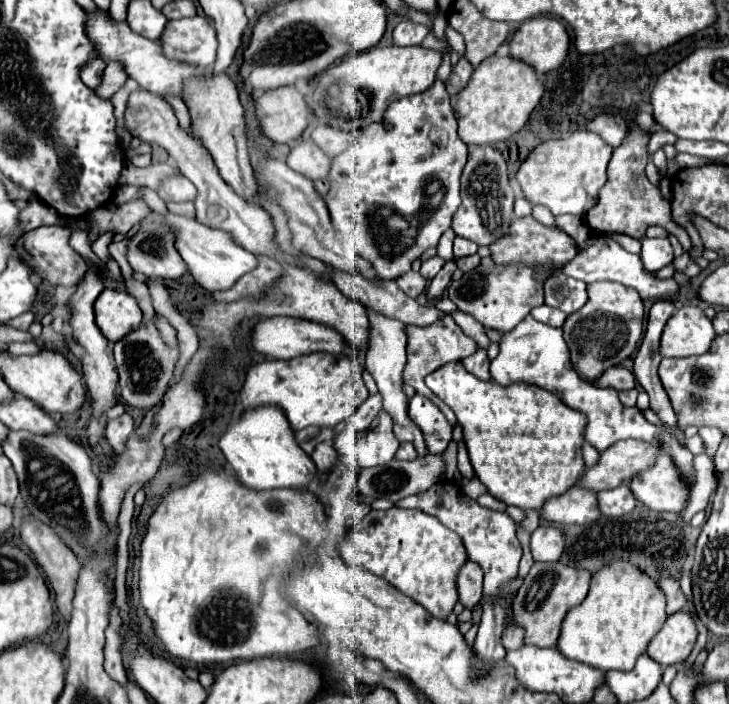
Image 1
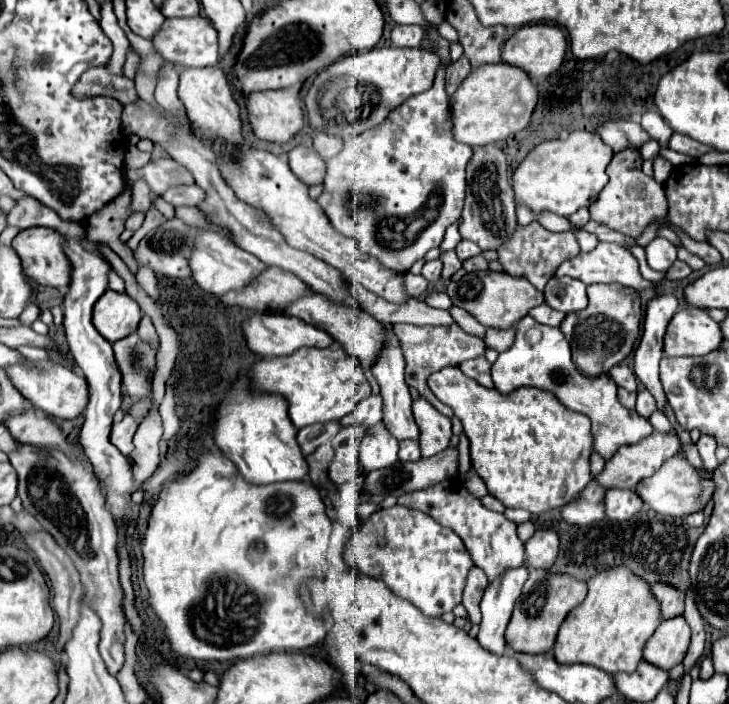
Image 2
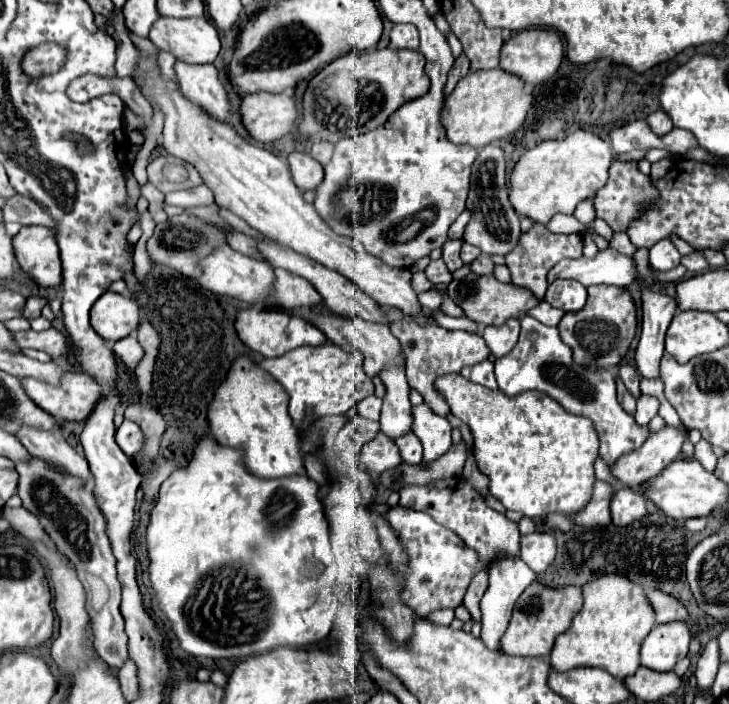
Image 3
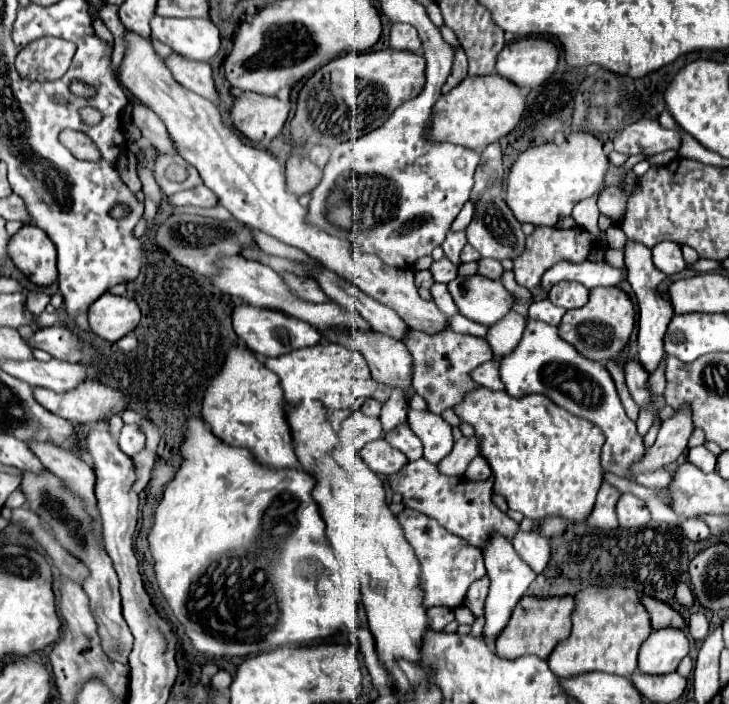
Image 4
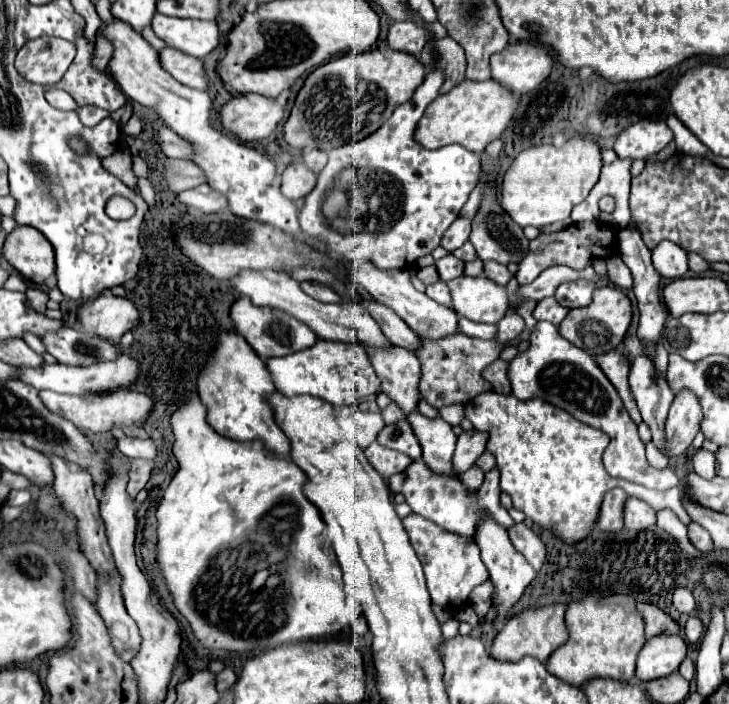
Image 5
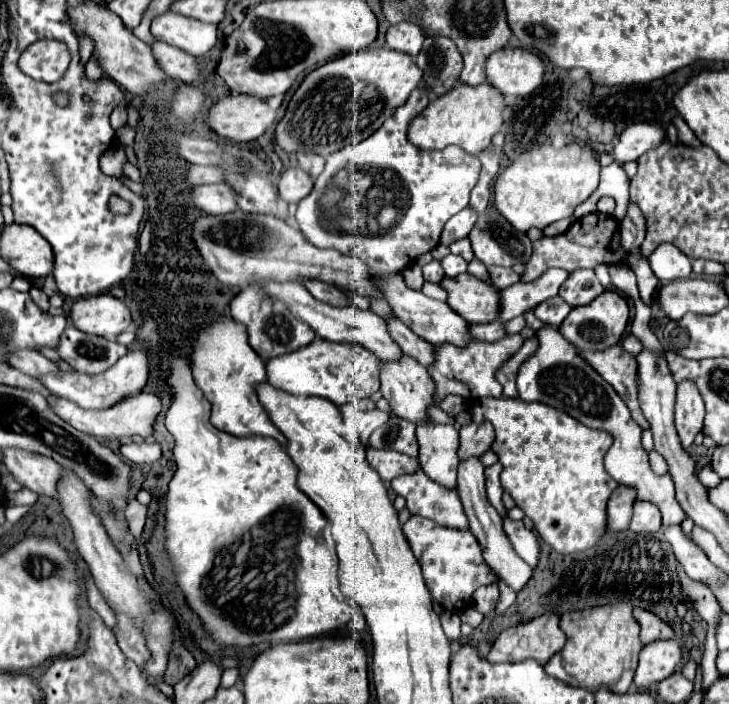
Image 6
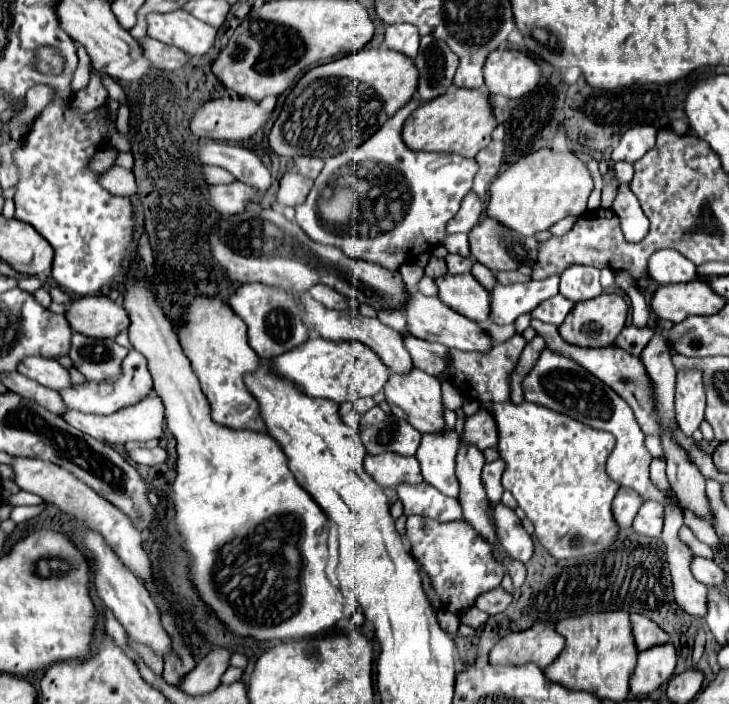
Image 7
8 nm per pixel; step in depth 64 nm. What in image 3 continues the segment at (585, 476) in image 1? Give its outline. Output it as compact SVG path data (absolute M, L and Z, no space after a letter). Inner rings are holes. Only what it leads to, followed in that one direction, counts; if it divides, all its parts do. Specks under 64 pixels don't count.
M664 426L664 430L650 434L640 450L636 448L628 454L622 454L622 458L614 466L610 466L610 472L624 486L638 486L656 476L664 466L680 456L682 440L684 438L680 430Z

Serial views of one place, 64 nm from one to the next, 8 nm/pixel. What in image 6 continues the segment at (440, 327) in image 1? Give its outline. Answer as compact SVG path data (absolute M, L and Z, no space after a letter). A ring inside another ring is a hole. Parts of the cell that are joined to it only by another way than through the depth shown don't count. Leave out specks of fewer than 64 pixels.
M512 334L498 342L480 342L480 340L468 340L466 346L456 344L438 344L434 352L434 362L428 366L428 374L434 382L434 402L440 404L446 396L456 394L464 400L478 400L484 396L502 396L500 384L494 378L494 372L500 368L500 362L506 362L520 346L522 336Z

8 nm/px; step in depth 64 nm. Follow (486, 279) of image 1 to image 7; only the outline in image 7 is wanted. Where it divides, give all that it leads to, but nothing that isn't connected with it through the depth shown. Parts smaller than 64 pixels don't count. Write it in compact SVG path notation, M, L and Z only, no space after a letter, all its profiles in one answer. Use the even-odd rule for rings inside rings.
M444 274L438 280L438 298L456 310L458 314L464 314L466 318L472 318L474 322L488 322L490 318L490 292L472 276L472 274Z

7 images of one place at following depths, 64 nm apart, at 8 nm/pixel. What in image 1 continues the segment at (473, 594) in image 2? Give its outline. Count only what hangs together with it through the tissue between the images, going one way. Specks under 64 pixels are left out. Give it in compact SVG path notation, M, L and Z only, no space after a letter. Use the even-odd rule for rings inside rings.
M466 560L458 572L456 586L458 586L458 596L460 596L462 606L472 608L476 602L480 602L482 600L482 570L480 570L480 566L472 560Z

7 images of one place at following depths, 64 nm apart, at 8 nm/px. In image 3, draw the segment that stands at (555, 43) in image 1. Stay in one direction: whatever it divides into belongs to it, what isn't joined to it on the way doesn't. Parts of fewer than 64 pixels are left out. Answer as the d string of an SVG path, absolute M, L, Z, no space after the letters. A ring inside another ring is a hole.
M530 28L530 30L520 30L502 46L500 68L520 76L526 84L536 86L536 84L548 80L558 70L562 56L564 56L564 44L562 44L562 38L558 32L554 32L550 28Z

